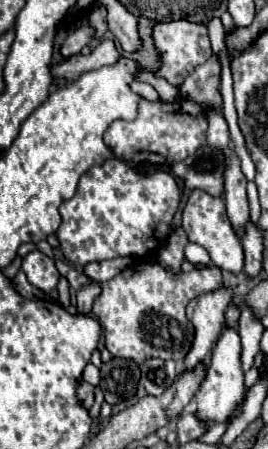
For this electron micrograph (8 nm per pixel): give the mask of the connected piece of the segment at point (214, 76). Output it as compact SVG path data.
M213 55L207 59L207 63L199 65L193 75L187 77L187 81L179 87L179 93L183 99L195 101L201 111L203 105L215 105L215 109L223 109L223 99L221 99L221 57Z

